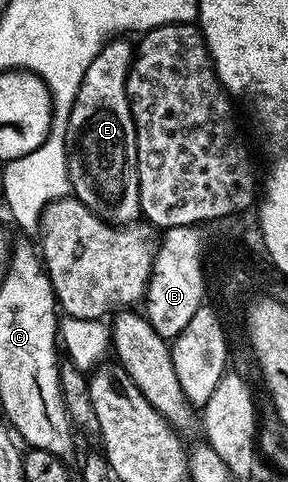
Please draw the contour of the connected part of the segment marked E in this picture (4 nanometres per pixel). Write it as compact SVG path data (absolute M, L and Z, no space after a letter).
M109 39L94 62L86 66L64 136L71 195L81 200L94 215L117 226L141 219L136 127L126 94L128 68L134 55L133 41L128 40L131 39Z

